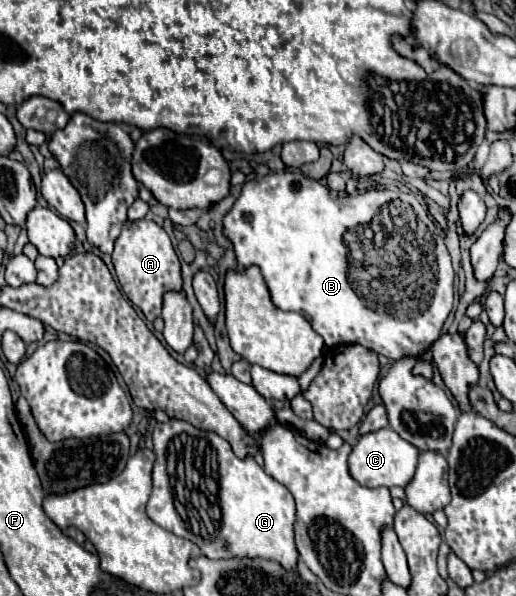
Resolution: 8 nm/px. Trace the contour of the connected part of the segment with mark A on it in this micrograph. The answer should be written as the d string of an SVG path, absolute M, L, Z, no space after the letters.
M137 220L127 222L121 230L121 238L115 242L113 250L113 266L117 280L127 294L127 298L143 310L145 318L153 322L157 316L161 316L163 308L163 294L165 292L181 292L183 290L183 278L181 278L181 264L175 254L175 248L171 244L171 238L167 232L157 226L151 220Z

